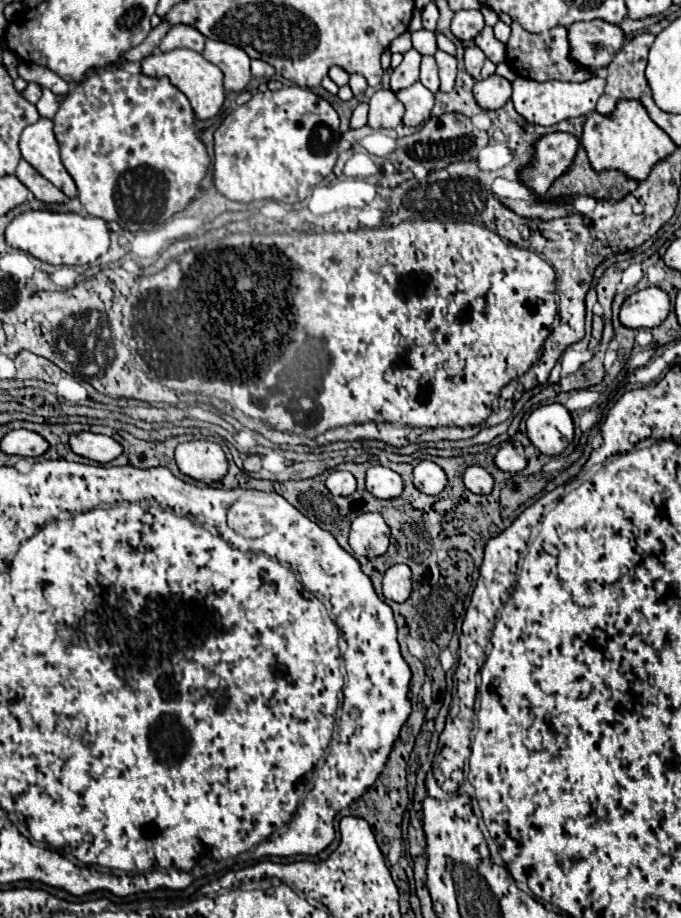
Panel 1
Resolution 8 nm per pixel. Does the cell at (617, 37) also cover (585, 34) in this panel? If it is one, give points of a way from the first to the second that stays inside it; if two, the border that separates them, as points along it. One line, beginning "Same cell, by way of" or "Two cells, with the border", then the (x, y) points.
Same cell, by way of (601, 37)

